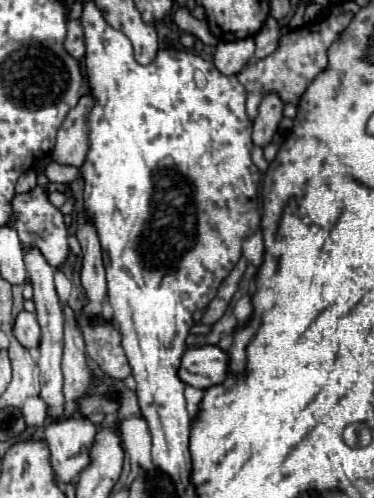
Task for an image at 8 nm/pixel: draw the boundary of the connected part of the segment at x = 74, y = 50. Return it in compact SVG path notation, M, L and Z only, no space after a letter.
M70 21L68 23L68 35L66 35L66 41L64 41L64 49L74 59L82 59L84 57L84 37L82 37L80 21Z

